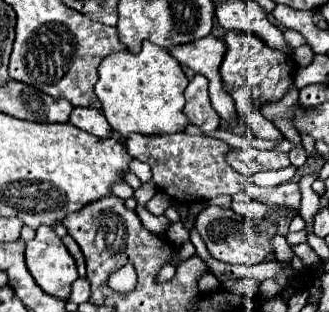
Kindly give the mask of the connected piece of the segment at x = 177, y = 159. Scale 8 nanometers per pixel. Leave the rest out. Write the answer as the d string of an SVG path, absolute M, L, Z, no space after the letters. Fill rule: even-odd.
M130 133L126 147L132 157L152 167L154 183L162 191L166 191L170 197L174 197L176 201L182 199L184 203L194 203L196 199L208 201L220 195L234 197L236 193L244 191L244 185L246 185L246 191L256 201L262 201L268 205L276 203L276 205L286 205L286 207L300 207L300 189L296 183L288 181L278 187L258 187L244 175L238 175L238 171L234 171L230 163L226 163L226 153L232 147L224 143L222 139L206 137L206 135L188 135L188 133L170 133L170 135ZM276 199L282 199L282 201L276 201Z

